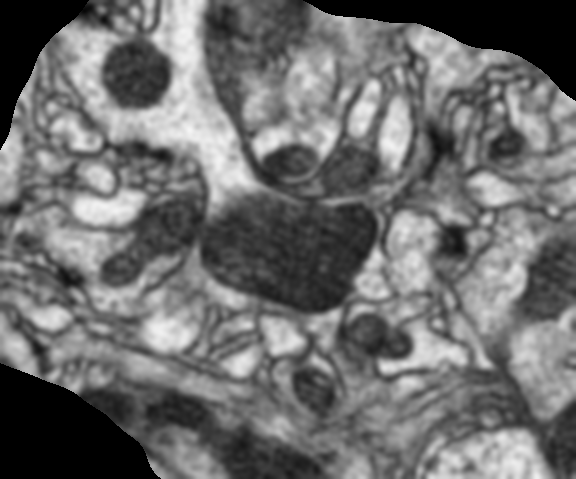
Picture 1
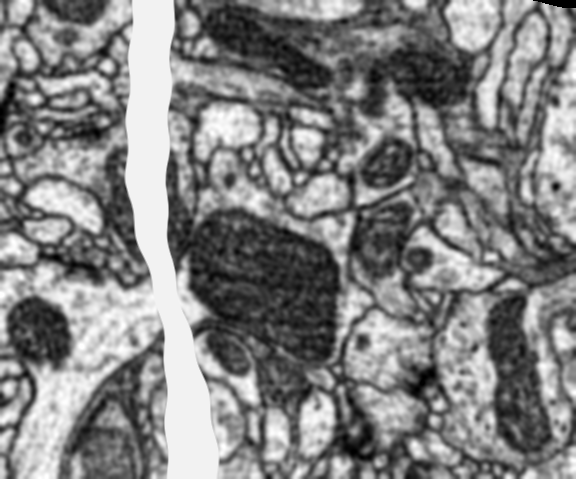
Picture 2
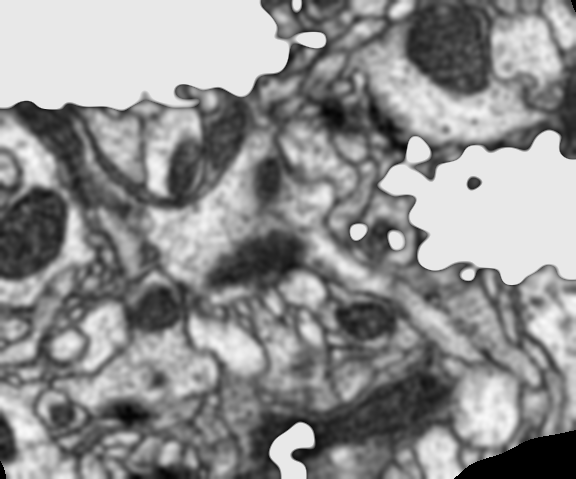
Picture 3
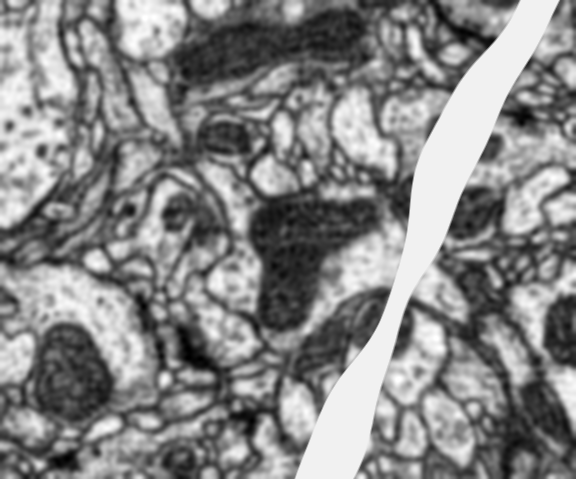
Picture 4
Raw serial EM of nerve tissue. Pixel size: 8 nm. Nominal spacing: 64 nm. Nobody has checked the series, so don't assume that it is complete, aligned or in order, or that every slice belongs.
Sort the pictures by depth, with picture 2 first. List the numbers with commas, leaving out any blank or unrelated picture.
2, 1, 4, 3

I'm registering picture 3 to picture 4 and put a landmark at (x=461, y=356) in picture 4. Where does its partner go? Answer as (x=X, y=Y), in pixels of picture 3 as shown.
(x=134, y=164)

